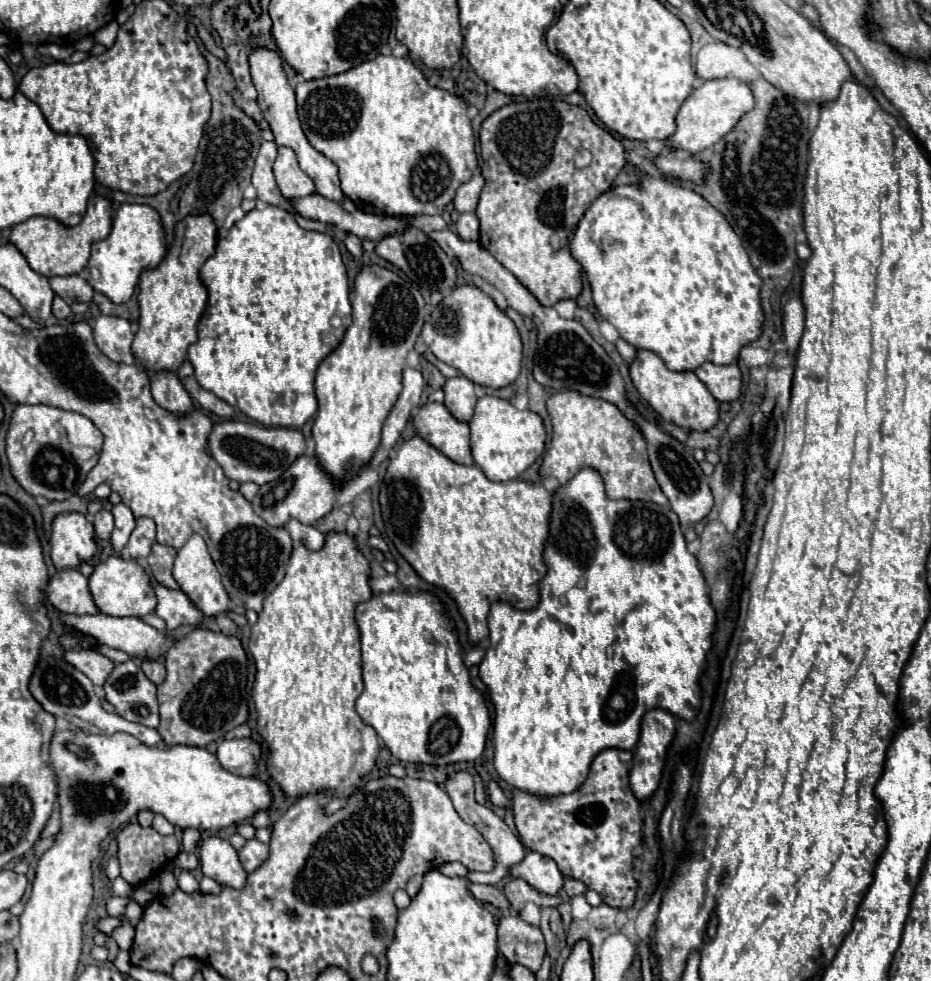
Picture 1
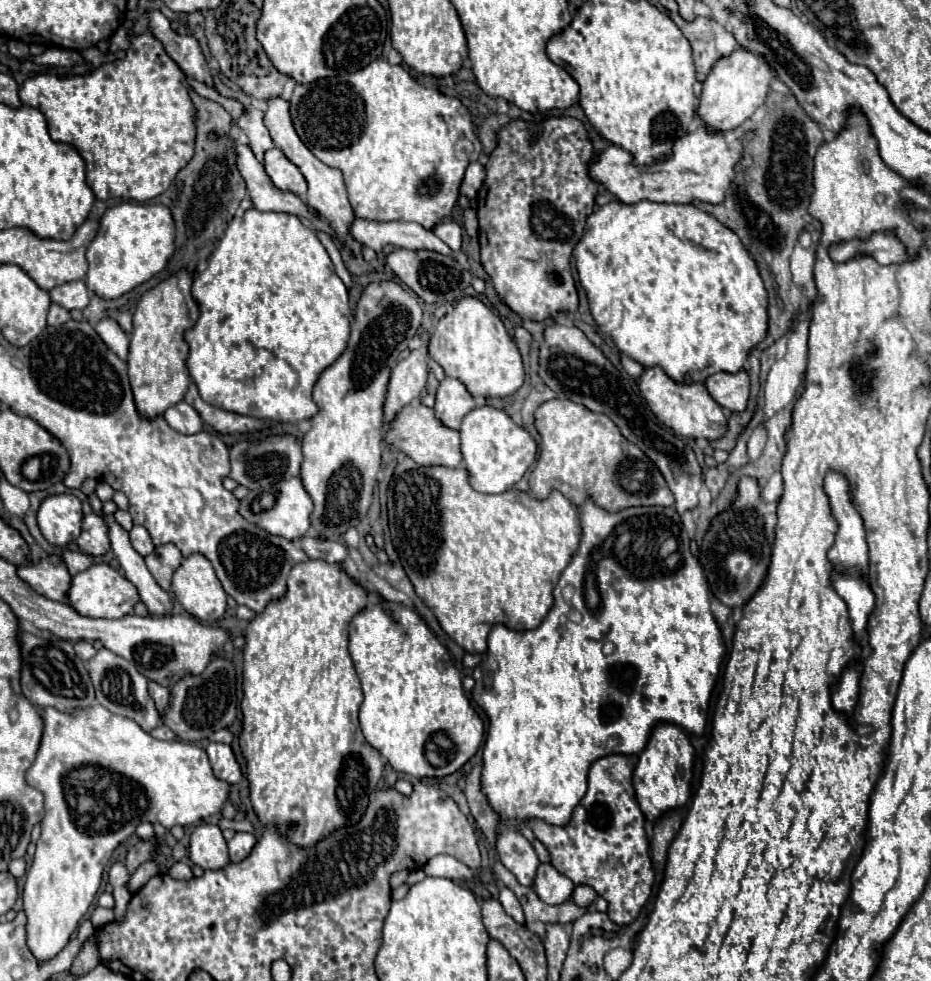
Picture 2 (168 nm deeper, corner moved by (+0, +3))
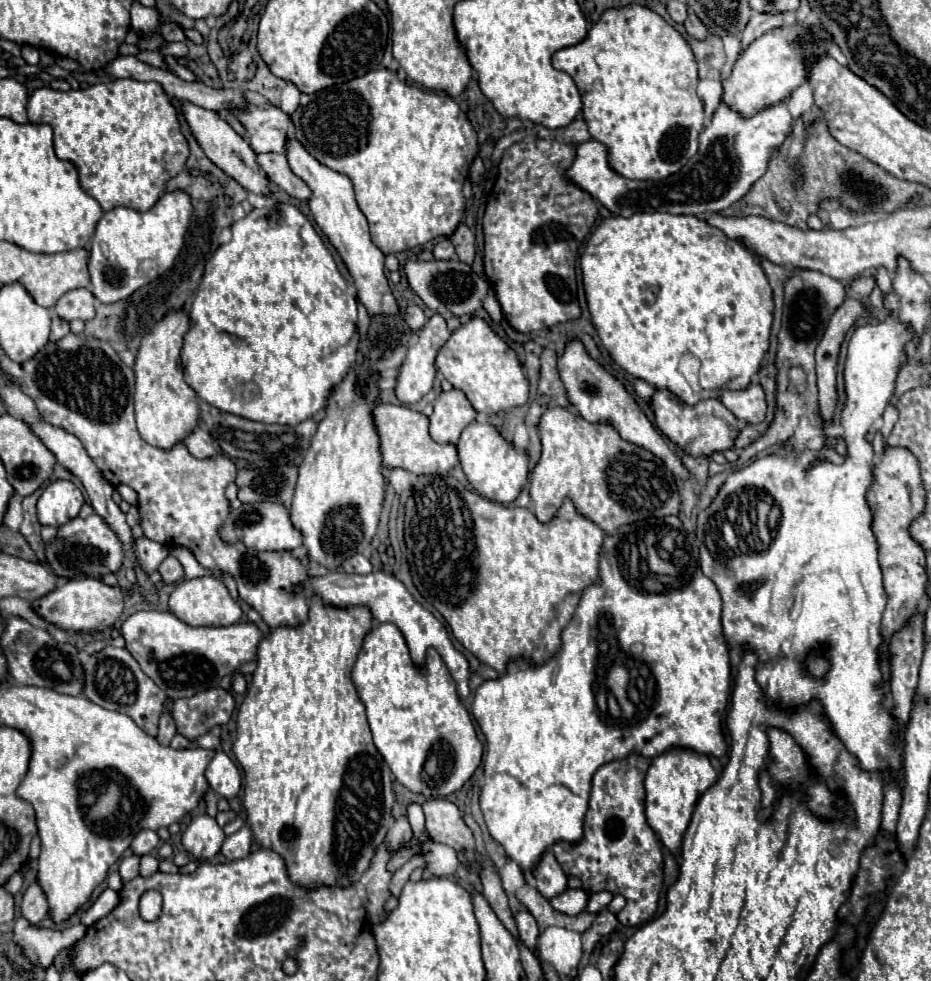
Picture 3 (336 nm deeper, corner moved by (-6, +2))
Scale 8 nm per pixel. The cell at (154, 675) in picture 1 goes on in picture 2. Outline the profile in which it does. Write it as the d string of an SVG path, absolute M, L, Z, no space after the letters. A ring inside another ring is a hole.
M148 681L148 693L150 693L150 697L156 701L156 707L158 707L158 711L162 713L162 711L164 711L164 707L168 705L168 697L170 697L170 691L168 691L168 687L164 687L164 685L158 685L156 681Z

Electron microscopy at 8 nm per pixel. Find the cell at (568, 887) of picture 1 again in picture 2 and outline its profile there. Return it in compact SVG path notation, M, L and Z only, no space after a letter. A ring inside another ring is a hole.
M576 885L574 893L572 893L572 901L580 907L588 907L590 903L594 903L598 897L598 893L594 893L594 889L590 889L588 885Z

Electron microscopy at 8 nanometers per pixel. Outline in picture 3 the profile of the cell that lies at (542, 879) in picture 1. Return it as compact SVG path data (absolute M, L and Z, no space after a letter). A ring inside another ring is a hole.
M568 888L568 890L562 892L560 896L552 898L550 904L552 904L558 912L562 912L562 914L572 914L572 916L576 916L576 914L580 914L580 912L586 910L588 894L586 894L584 890L570 890L570 888Z

